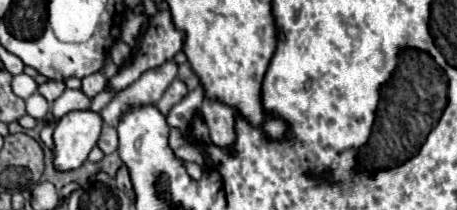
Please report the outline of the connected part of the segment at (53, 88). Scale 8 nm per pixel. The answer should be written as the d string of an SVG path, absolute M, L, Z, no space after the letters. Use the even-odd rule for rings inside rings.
M46 82L46 84L42 84L42 86L38 86L38 92L52 104L62 92L64 92L64 82Z

